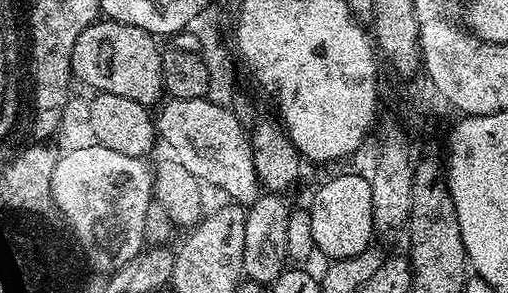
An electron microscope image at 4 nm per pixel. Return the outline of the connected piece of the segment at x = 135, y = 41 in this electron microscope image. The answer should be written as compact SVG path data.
M98 18L91 26L87 26L87 30L83 30L83 34L79 34L79 38L75 38L75 50L71 50L74 77L90 84L94 93L110 92L119 98L131 98L146 106L156 105L166 91L161 65L163 48L157 44L160 44L158 37L152 36L147 30L139 30L139 26L127 26L127 22Z

